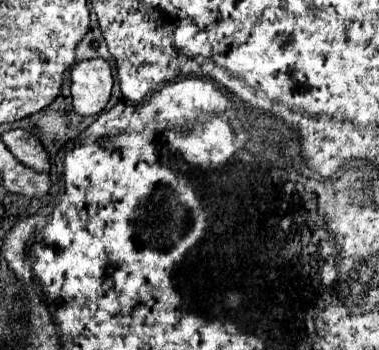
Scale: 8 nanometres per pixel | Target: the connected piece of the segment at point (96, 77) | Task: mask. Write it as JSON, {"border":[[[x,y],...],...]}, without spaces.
{"border":[[[103,58],[77,62],[71,70],[71,96],[77,114],[99,114],[111,96],[111,64]]]}

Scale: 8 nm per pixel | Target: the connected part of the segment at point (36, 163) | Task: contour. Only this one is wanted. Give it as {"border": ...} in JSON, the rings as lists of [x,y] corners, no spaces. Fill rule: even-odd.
{"border":[[[27,130],[3,132],[1,140],[21,164],[33,168],[35,172],[43,172],[43,174],[49,172],[49,158],[47,158],[45,148]]]}

